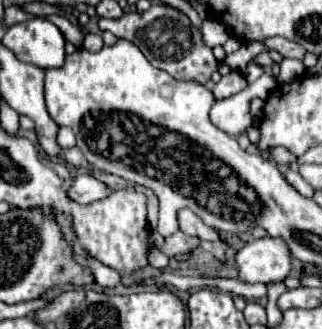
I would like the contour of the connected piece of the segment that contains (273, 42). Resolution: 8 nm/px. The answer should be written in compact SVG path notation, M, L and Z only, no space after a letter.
M280 36L266 38L266 40L262 40L262 44L264 44L268 50L280 52L284 58L298 58L298 60L302 60L302 56L306 54L306 50L304 50L300 44L290 42L290 40L286 40L286 38L280 38Z

